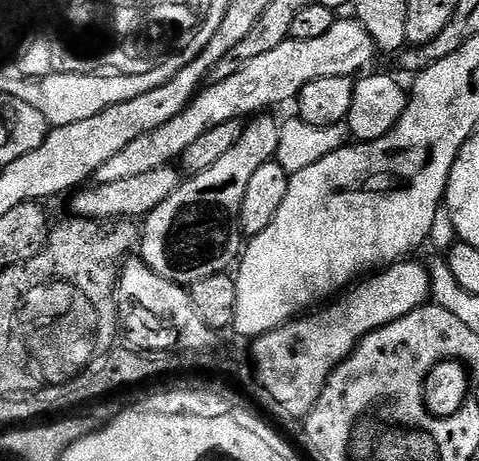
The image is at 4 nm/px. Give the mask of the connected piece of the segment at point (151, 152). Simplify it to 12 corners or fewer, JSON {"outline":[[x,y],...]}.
{"outline":[[355,18],[285,40],[202,87],[103,162],[96,183],[172,165],[211,126],[292,101],[375,57]]}

